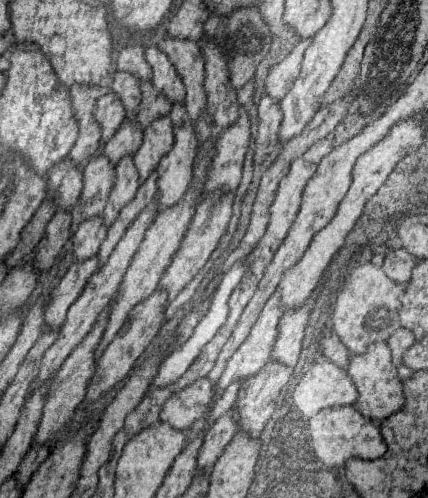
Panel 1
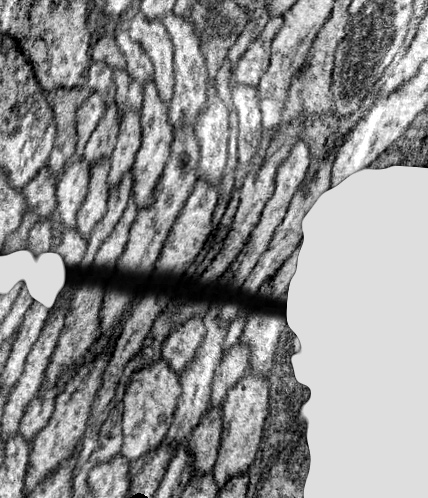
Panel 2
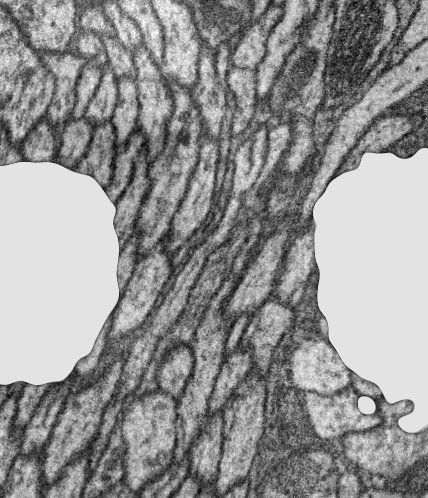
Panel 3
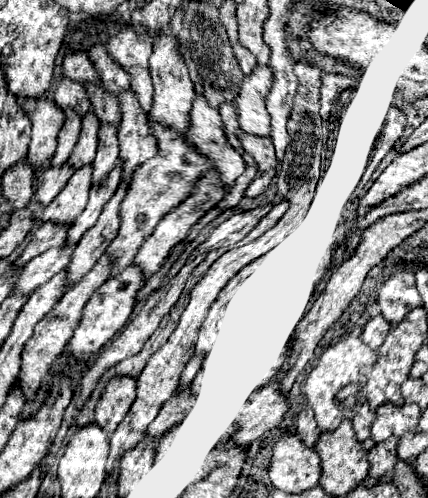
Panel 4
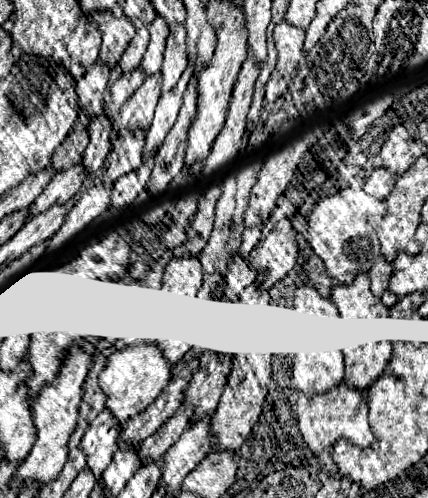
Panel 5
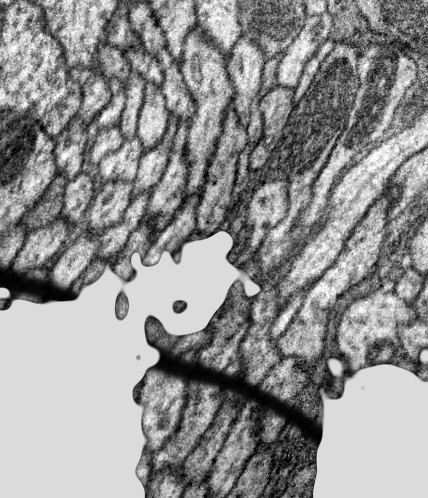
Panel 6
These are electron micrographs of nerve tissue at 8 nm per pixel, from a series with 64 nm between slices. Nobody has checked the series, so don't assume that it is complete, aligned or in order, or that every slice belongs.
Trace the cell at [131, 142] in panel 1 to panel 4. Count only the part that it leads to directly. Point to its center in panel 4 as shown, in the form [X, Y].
[85, 152]

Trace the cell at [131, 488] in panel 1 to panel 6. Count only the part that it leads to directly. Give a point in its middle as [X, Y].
[161, 403]

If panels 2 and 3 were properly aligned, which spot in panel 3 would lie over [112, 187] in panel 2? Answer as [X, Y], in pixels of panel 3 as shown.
[115, 158]

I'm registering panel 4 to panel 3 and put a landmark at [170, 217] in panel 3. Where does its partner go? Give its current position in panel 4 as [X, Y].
[128, 262]

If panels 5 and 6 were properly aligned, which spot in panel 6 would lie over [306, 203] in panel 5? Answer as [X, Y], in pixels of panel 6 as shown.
[335, 301]

